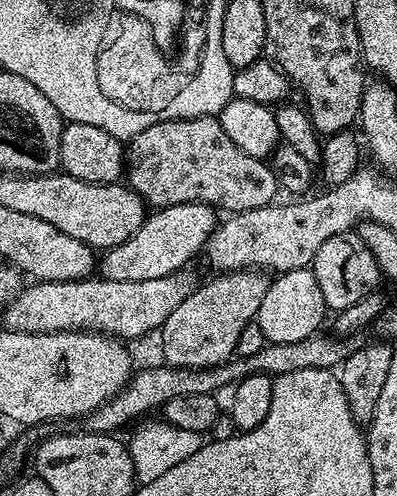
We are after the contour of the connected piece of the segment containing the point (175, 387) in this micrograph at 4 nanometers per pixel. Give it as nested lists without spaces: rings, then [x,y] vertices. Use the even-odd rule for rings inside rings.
[[[318,333],[307,337],[303,341],[290,343],[269,343],[259,353],[251,353],[251,357],[242,359],[234,357],[227,363],[220,363],[217,367],[204,367],[198,371],[188,371],[186,367],[176,369],[168,365],[149,367],[146,371],[138,370],[130,376],[124,390],[114,398],[105,402],[98,410],[86,416],[86,427],[92,434],[114,434],[116,430],[125,426],[131,419],[145,415],[148,411],[164,408],[171,397],[190,395],[191,393],[207,393],[212,395],[220,392],[220,387],[236,385],[248,375],[263,374],[270,377],[295,373],[295,369],[326,369],[336,368],[352,351],[356,351],[359,343],[353,337],[334,337],[332,334]]]

